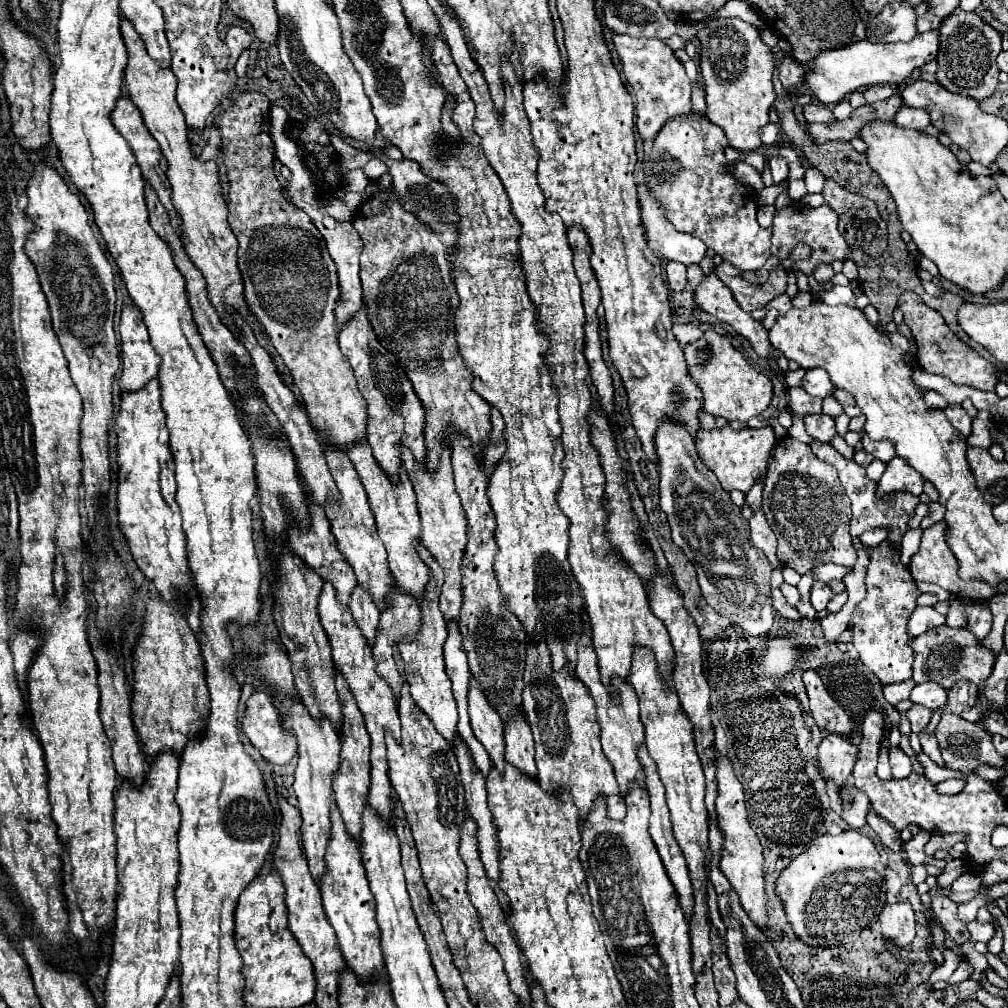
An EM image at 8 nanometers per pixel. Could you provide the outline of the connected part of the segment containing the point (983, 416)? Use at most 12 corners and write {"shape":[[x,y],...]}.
{"shape":[[979,411],[973,419],[973,433],[967,439],[971,447],[991,447],[991,415]]}

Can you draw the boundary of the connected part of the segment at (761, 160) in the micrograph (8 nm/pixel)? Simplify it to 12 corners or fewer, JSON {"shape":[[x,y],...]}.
{"shape":[[759,151],[741,153],[741,161],[763,171],[765,157]]}

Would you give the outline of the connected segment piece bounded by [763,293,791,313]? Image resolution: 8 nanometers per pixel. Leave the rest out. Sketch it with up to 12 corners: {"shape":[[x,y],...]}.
{"shape":[[787,293],[783,297],[769,301],[763,309],[789,311],[791,299]]}

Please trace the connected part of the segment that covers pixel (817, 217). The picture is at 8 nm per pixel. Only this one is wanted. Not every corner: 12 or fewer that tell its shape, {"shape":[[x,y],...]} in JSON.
{"shape":[[803,203],[773,217],[773,255],[787,259],[797,243],[813,249],[795,261],[815,265],[849,255],[837,213]]}

